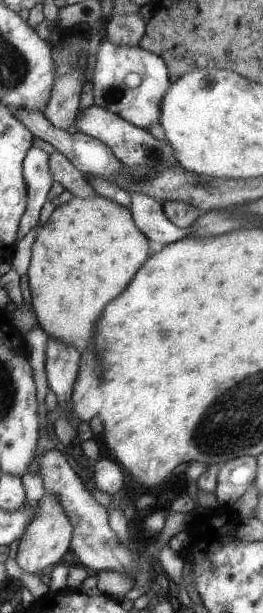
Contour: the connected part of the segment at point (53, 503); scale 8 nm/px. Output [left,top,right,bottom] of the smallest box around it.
[16,493,73,573]

